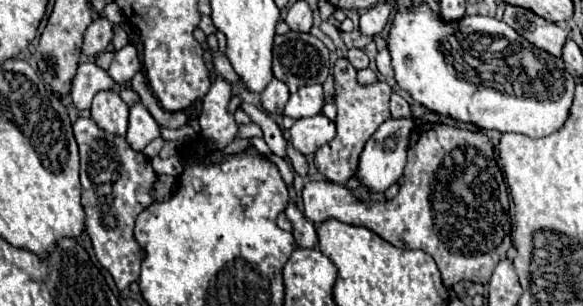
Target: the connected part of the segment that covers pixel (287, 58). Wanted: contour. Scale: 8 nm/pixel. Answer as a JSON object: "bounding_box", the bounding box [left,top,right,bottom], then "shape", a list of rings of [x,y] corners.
{"bounding_box":[273,31,329,93],"shape":[[[289,31],[287,35],[275,35],[275,45],[273,45],[273,75],[287,83],[291,93],[305,85],[315,85],[323,83],[329,75],[329,51],[311,33],[293,33]]]}

